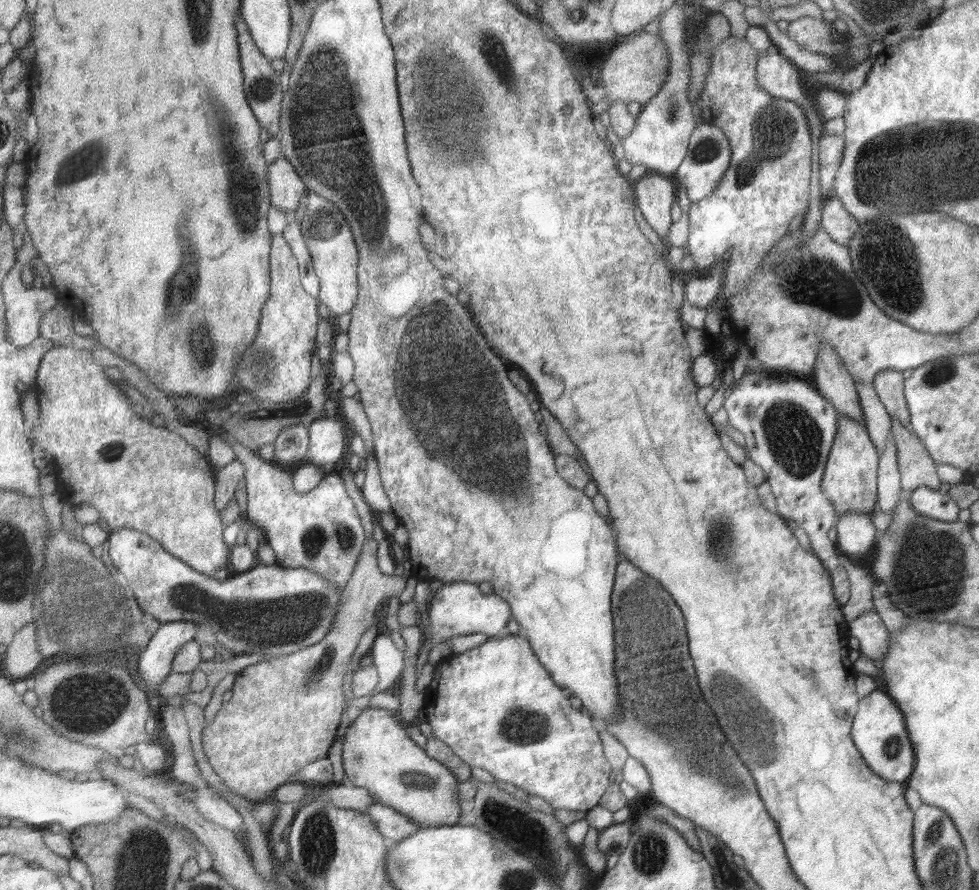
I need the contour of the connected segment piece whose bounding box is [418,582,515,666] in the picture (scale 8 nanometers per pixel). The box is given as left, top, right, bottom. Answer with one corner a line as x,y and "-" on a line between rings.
473,582
446,583
436,591
436,596
429,607
429,624
422,628
426,634
426,642
421,646
418,664
428,663
430,652
436,644
454,636
466,634
490,634
491,637
504,636
510,620
514,620
514,611
508,599
500,596
495,590

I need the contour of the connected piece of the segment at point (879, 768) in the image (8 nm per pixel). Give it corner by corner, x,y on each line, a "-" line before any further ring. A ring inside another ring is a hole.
876,689
858,701
850,735
874,773
884,780
906,784
916,764
914,745
906,728
904,713
886,692

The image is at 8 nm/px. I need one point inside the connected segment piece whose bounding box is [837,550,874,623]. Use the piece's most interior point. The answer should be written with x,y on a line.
860,578

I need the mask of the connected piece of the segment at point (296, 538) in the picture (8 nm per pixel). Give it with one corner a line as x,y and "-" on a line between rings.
244,444
236,446
236,450
238,450
240,460
248,468
248,518
263,528
268,542
276,549
278,564
283,568
308,568
313,572
319,572
344,590
359,566
360,558
366,549
366,534
368,534
364,530
364,522
358,514
358,506
348,492
346,480
339,472
334,471
326,476
324,481
312,492
299,494
295,488
295,473
290,474
288,468
284,468
274,461
264,460
258,452
254,452

